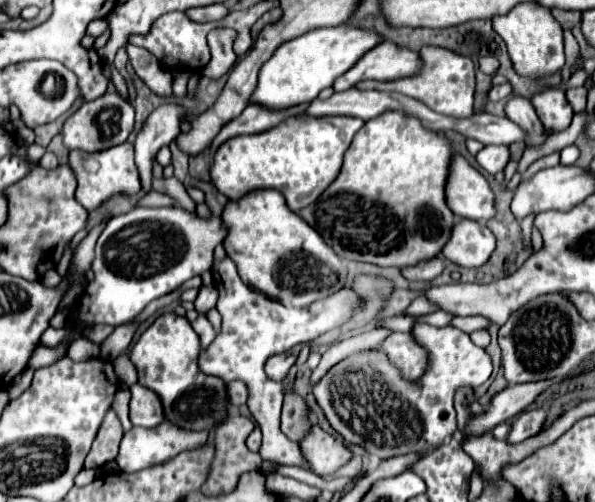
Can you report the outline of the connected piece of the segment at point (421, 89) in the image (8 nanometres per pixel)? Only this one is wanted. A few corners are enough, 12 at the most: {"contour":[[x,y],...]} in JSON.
{"contour":[[429,46],[415,76],[359,90],[411,96],[431,110],[471,118],[475,64]]}

